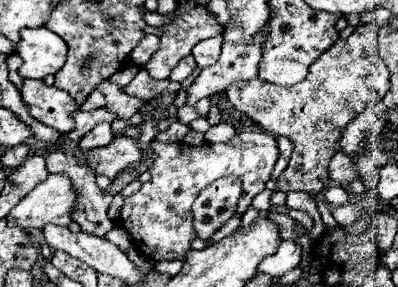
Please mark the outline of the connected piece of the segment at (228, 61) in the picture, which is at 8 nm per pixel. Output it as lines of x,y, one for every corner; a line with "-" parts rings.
226,28
224,30
224,46
222,46
222,54
218,58
218,62
214,66
208,66
200,72
200,76
192,82
192,86
188,88
188,98
186,98
186,104
188,106
194,106
200,98
206,98
210,94
214,94
216,90
224,90
226,86
230,86
232,82
238,82
238,80
252,80
256,78
258,74
258,60
260,60
260,46
262,46
262,40
264,40
264,34
266,34
266,28
262,28
258,32
258,36
254,36
252,44
244,44
242,40
242,30
240,28

